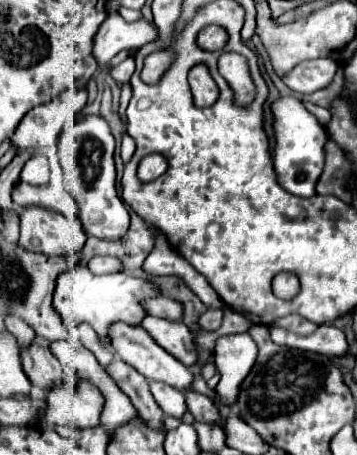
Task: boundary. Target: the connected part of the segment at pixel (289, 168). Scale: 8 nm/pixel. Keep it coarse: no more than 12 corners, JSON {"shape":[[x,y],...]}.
{"shape":[[295,96],[271,104],[273,166],[309,198],[329,134]]}

